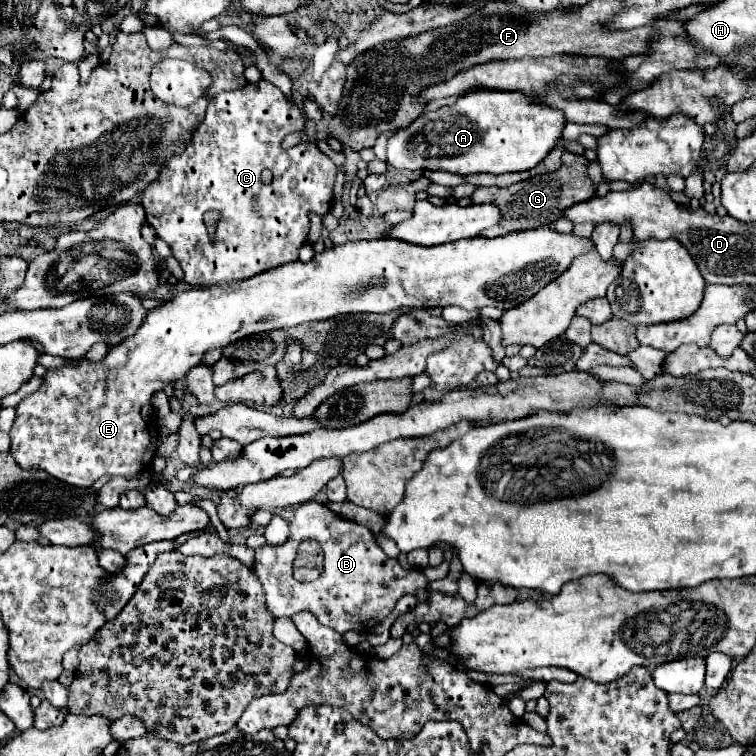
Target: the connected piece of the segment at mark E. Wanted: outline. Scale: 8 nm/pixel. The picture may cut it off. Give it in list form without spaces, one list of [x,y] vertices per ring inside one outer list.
[[[548,227],[512,231],[494,239],[460,239],[432,247],[384,237],[374,241],[350,241],[316,253],[310,263],[294,261],[234,285],[212,285],[182,291],[174,299],[148,311],[136,335],[110,345],[108,355],[100,363],[92,363],[84,357],[72,359],[62,367],[48,369],[40,389],[22,399],[16,407],[16,419],[10,429],[10,455],[20,467],[38,467],[74,487],[90,487],[102,475],[132,477],[150,465],[154,449],[158,447],[156,411],[152,407],[154,393],[162,391],[168,383],[184,379],[192,367],[202,363],[202,355],[210,349],[226,347],[252,333],[286,329],[308,321],[330,319],[342,313],[390,313],[394,309],[420,309],[436,305],[458,305],[468,311],[490,305],[500,311],[508,311],[536,295],[552,279],[564,273],[574,257],[590,249],[594,249],[590,239],[580,239],[572,233],[556,233]]]

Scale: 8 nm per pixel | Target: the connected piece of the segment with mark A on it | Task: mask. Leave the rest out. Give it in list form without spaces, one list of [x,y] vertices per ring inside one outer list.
[[[474,91],[458,97],[454,105],[440,107],[436,113],[426,113],[418,117],[412,125],[398,131],[388,141],[388,163],[394,169],[410,171],[450,171],[458,175],[470,173],[508,173],[508,171],[528,171],[536,167],[556,145],[566,125],[566,117],[560,109],[552,109],[544,103],[534,103],[528,95],[520,91]]]

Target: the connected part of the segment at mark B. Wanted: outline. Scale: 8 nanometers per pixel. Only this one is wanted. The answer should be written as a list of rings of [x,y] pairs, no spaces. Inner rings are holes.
[[[320,501],[302,503],[296,509],[286,543],[256,549],[254,571],[266,591],[268,611],[272,611],[274,617],[292,617],[294,613],[308,611],[322,625],[328,625],[342,635],[346,631],[370,631],[388,617],[402,595],[414,595],[418,589],[428,587],[428,579],[422,569],[404,569],[396,559],[390,559],[380,549],[370,529],[356,521],[342,519]],[[304,539],[314,539],[324,549],[324,571],[310,583],[300,583],[292,577],[296,549]]]

